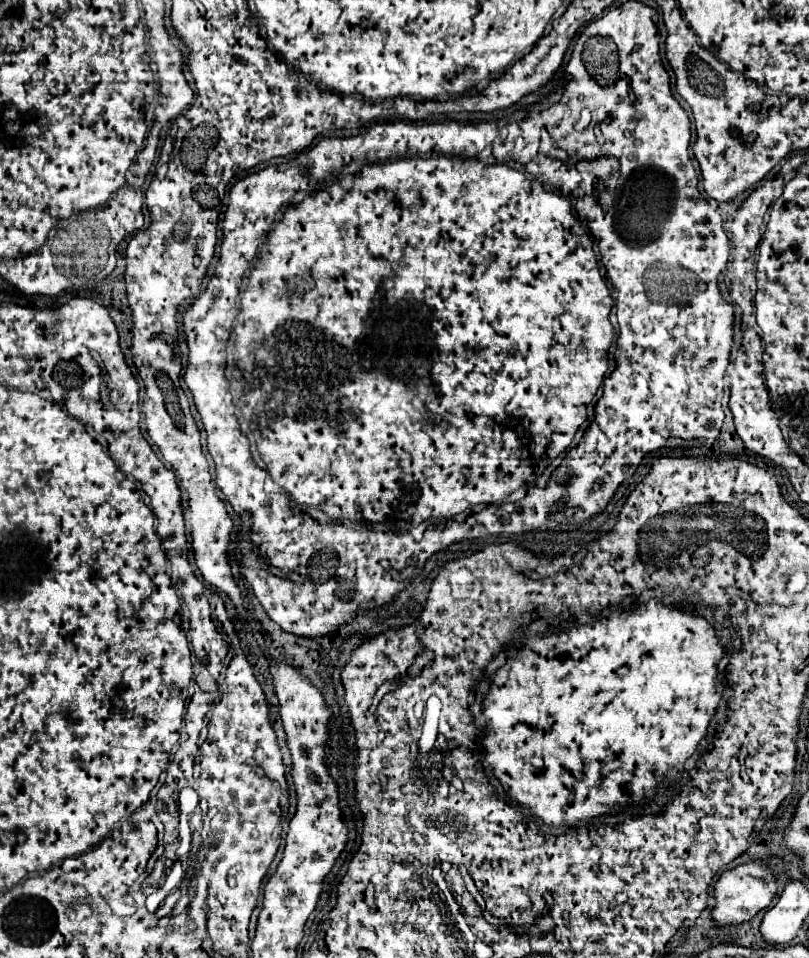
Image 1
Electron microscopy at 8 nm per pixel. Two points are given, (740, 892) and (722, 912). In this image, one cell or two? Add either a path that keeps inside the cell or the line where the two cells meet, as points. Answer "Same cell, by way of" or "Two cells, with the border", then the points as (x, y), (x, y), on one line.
Same cell, by way of (733, 904)

